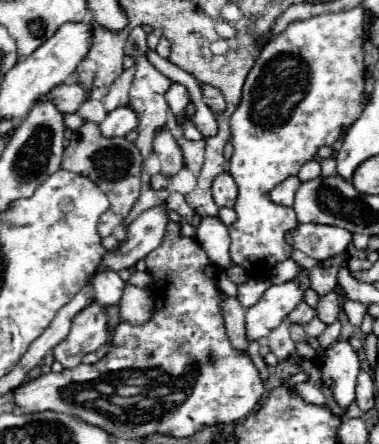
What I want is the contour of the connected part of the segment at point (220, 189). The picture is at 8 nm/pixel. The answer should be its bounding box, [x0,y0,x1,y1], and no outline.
[213,173,237,207]

